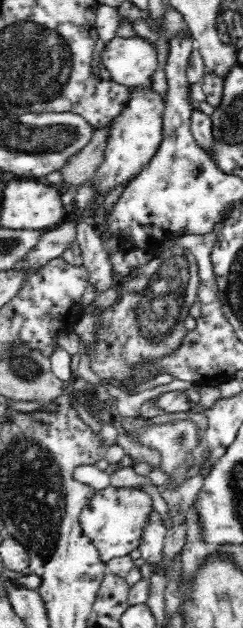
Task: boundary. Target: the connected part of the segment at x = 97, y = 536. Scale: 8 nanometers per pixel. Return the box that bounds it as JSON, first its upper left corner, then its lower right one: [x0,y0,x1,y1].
[79,486,154,565]

